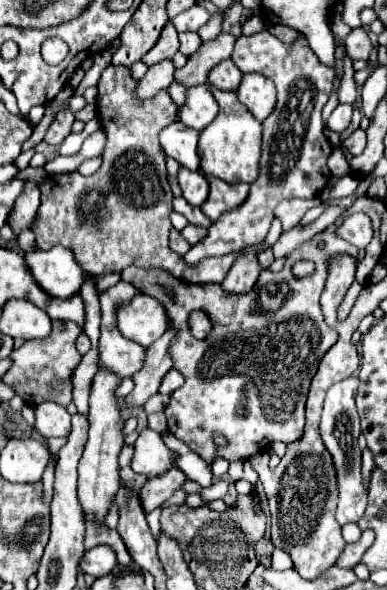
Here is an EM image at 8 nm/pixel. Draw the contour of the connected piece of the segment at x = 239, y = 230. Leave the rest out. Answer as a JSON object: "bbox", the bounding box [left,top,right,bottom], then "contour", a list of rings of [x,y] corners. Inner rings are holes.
{"bbox":[184,30,334,266],"contour":[[[262,30],[252,36],[240,36],[236,40],[232,60],[244,74],[258,72],[270,78],[278,90],[278,104],[276,110],[262,124],[264,142],[260,158],[260,176],[250,186],[248,200],[238,210],[232,210],[230,214],[224,214],[218,222],[214,222],[208,228],[206,238],[194,244],[188,250],[188,254],[184,254],[184,262],[188,266],[196,266],[200,260],[208,256],[224,256],[228,252],[236,252],[246,246],[262,244],[270,230],[270,220],[274,218],[272,208],[278,202],[288,198],[306,198],[306,200],[316,198],[330,182],[326,160],[332,152],[332,144],[324,136],[320,114],[332,94],[334,86],[332,68],[326,68],[320,62],[304,35],[292,46],[286,46],[268,30]]]}

